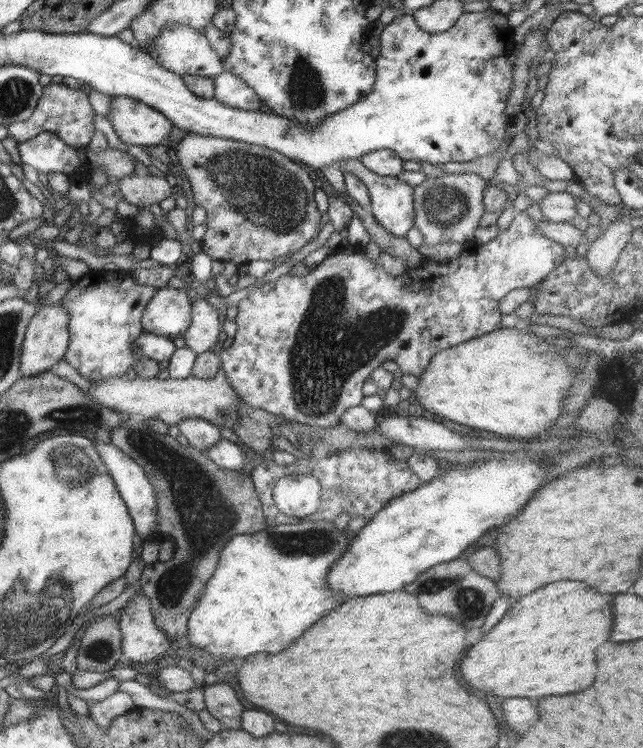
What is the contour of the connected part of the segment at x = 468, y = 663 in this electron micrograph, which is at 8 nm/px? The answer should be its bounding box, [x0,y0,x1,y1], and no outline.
[459,582,609,698]

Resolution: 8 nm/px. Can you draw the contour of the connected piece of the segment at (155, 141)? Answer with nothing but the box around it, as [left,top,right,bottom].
[106,96,172,148]

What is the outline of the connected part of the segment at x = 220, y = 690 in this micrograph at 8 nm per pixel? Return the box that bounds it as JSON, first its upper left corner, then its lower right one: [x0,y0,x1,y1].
[203,682,243,729]

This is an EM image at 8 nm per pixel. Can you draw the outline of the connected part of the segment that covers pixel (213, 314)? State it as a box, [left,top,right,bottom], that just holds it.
[184,297,219,354]

